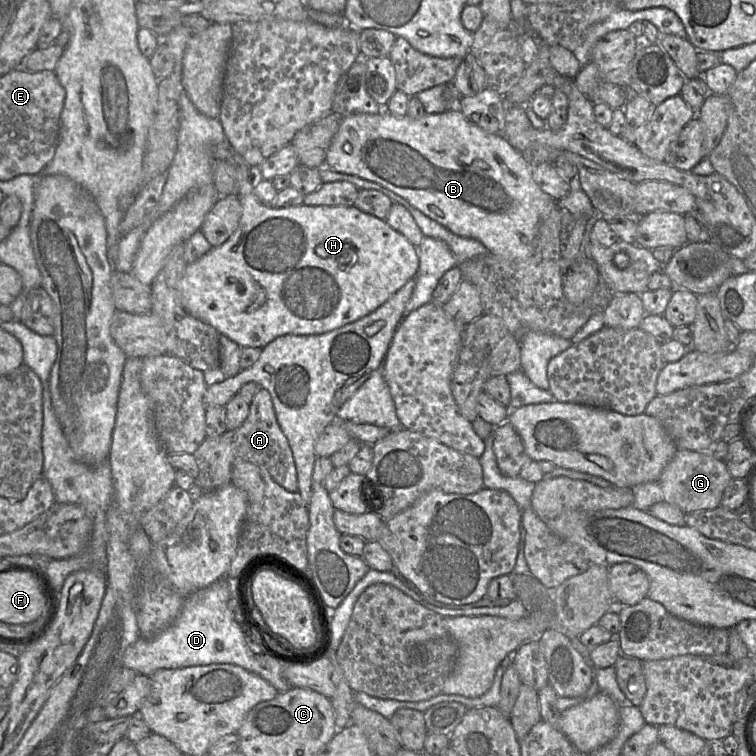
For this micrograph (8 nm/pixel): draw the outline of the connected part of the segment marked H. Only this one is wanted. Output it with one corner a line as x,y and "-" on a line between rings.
226,140
213,148
213,160
222,159
232,164
238,171
238,198
242,215
232,236
221,246
213,247
197,261
187,264
179,282
179,292
183,308
193,317
212,326
220,335
225,335
240,347
264,348
275,338
287,334
323,334
354,322
375,311
410,279
415,278
419,267
418,249
401,233
393,229
384,219
365,213
353,206
307,205
275,207
261,203
254,194
254,179
251,165

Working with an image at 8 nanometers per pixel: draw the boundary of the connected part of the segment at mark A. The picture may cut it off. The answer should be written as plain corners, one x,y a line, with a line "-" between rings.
263,387
254,395
249,414
240,427
227,430
217,437
206,437
193,455
199,468
195,484
204,492
212,492
231,483
232,466
237,458
264,468
287,491
298,491
297,472
290,445
277,422
271,395

